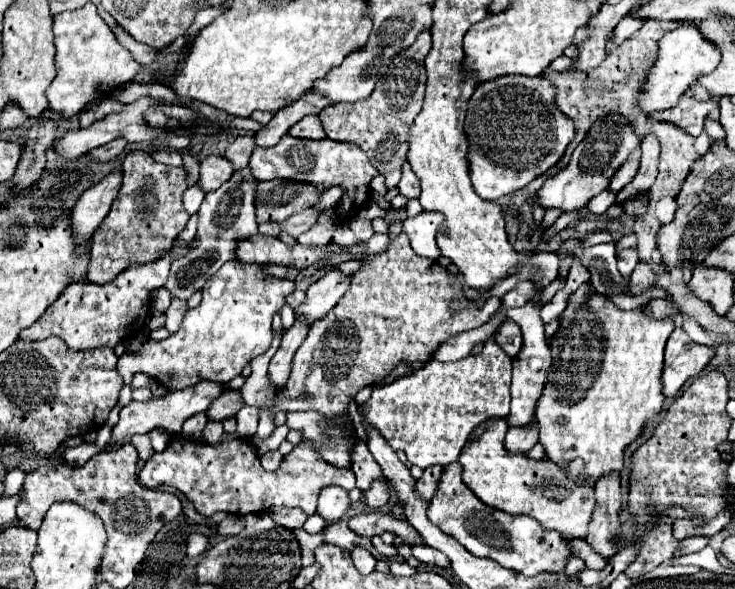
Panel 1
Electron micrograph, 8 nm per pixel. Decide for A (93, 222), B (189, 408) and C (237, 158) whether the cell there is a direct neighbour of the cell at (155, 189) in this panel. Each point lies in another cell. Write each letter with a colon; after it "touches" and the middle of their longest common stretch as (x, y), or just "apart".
A: touches (109, 208)
B: apart
C: apart

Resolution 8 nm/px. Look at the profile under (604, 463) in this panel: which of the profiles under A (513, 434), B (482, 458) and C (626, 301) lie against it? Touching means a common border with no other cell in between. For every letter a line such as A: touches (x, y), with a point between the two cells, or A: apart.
A: touches (538, 430)
B: touches (568, 470)
C: touches (619, 307)

